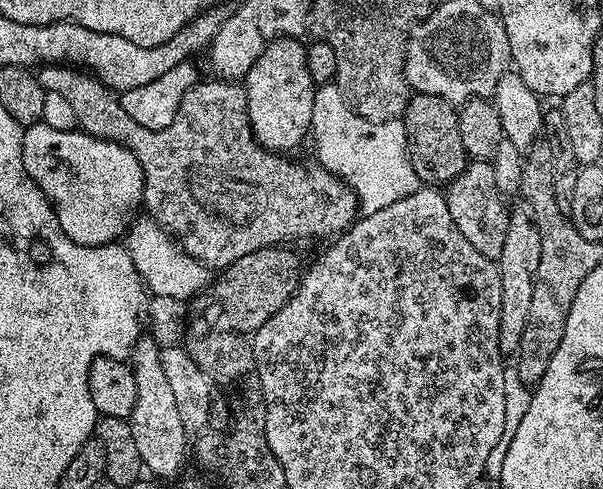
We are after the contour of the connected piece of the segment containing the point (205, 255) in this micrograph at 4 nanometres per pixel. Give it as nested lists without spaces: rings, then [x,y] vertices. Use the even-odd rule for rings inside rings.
[[[43,64],[38,67],[37,73],[39,75],[39,83],[43,90],[47,92],[58,92],[59,95],[65,96],[65,100],[69,100],[69,105],[73,107],[73,112],[77,112],[77,120],[79,121],[78,129],[84,130],[86,134],[92,134],[95,138],[105,138],[113,142],[119,142],[125,148],[129,148],[133,152],[133,156],[137,156],[137,160],[143,166],[142,209],[146,211],[151,220],[170,233],[185,253],[188,253],[191,257],[195,257],[199,262],[203,262],[207,267],[222,268],[233,264],[237,260],[241,260],[241,256],[249,256],[249,252],[257,252],[257,248],[277,246],[280,244],[295,244],[298,238],[328,237],[327,239],[330,239],[332,236],[342,234],[357,217],[356,197],[346,182],[343,182],[335,174],[331,174],[330,171],[324,170],[319,164],[298,166],[297,163],[290,162],[287,159],[290,157],[273,150],[266,150],[256,140],[254,134],[251,132],[251,122],[247,119],[247,91],[242,85],[236,84],[234,81],[196,81],[187,89],[185,96],[181,96],[181,104],[177,108],[177,116],[173,116],[173,124],[169,124],[169,128],[165,128],[164,130],[150,130],[149,128],[141,128],[141,124],[137,124],[137,120],[132,120],[126,114],[123,102],[120,99],[115,99],[118,98],[116,91],[112,90],[110,86],[106,86],[104,82],[99,81],[98,78],[92,76],[90,73],[84,72],[82,69],[76,68],[71,64]]]

